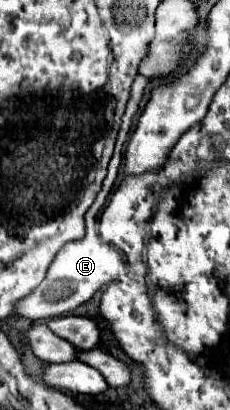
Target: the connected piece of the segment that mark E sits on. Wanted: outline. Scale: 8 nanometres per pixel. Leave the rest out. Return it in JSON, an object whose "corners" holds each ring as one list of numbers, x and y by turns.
{"corners":[[136,76,134,84,132,84,132,92,130,92,130,100,128,100,128,106,126,106,126,112,122,116,122,128,118,132,118,140,116,140,116,148,114,148,114,156,108,164,108,176,104,178,104,184,102,184,102,190,98,192,94,204,88,208,86,212,86,236,82,240,76,240,76,242,70,242,66,244,58,254,56,258,52,260,50,268,48,268,48,274,44,278,44,282,40,286,36,286,36,290,32,290,32,294,28,294,28,298,22,298,20,302,16,302,16,316,22,316,22,318,28,318,28,320,48,320,48,318,58,318,58,316,64,316,68,314,70,310,78,308,80,304,88,302,96,290,100,290,102,286,110,284,112,280,116,280,122,270,126,268,120,252,116,248,112,248,108,242,102,240,100,232,98,232,98,214,114,186,114,180,116,180,116,174,118,174,118,166,122,162,122,152,124,152,124,144,126,144,126,138,128,138,128,132,130,132,130,126,132,126,132,116,136,114,138,110,138,102,142,100,142,94,148,86,148,78,144,76]]}

